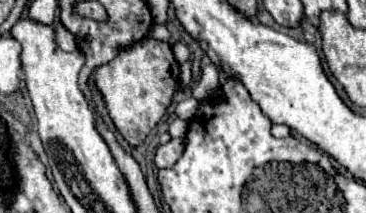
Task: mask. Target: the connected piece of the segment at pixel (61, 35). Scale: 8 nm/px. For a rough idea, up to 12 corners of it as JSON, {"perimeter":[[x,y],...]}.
{"perimeter":[[62,25],[56,27],[58,47],[64,51],[76,49],[74,35]]}

